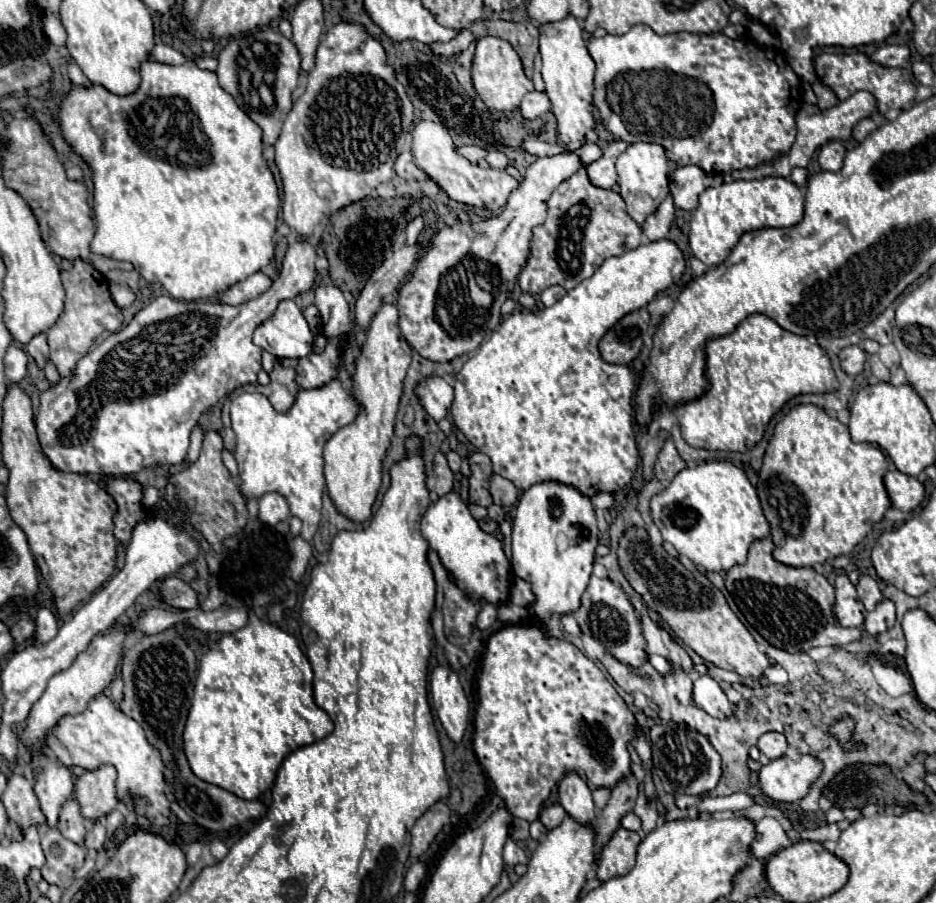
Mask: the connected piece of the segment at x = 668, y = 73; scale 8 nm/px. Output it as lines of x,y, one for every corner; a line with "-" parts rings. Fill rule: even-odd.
635,25
629,33
617,37
617,35
605,35
601,39
591,37
587,41
587,49
597,65
595,71
595,91
593,91
593,105
599,113
601,123
607,127
607,131
625,143
657,143
665,147
667,157
677,163
677,165
697,165
705,173
729,173
733,169
751,169
761,163
771,163
777,157
789,153
793,141
795,141
795,115
791,111
791,83
799,83
795,71
789,67
787,59
783,53
777,53
775,49
763,49
753,41
743,41
743,39
729,39
723,33
713,33
713,35
693,35
693,33
675,33
675,35
657,35
651,31
647,25

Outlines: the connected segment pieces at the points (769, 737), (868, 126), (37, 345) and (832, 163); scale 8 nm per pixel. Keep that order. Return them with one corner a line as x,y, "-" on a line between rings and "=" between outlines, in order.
763,733
759,737
759,743
757,743
759,751
769,759
779,759
785,755
785,749
787,749
787,741
785,741
785,735
783,733
=
863,119
863,121
859,121
859,125
855,127
855,131
853,131
853,139
857,139
859,143
869,135
869,133
873,133
877,129
877,125
875,125
875,121
873,119
=
37,333
27,345
25,345
25,351
35,359
35,363
39,365
39,369
43,369
43,363
47,361
49,357
49,347
47,347
47,339
43,333
=
829,141
819,149
819,165
825,171
839,171
843,167
843,159
845,159
845,147
839,141

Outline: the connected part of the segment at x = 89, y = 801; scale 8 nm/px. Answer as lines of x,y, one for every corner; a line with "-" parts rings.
111,765
97,771
85,771
75,783
75,795
81,805
81,815
87,821
107,817
115,807
115,769

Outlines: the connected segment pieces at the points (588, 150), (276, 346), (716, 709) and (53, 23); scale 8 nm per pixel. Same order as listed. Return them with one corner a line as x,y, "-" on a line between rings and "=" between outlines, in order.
586,143
576,151
576,154
581,159
582,164
586,167
591,162
599,159
602,155
602,151
596,144
=
287,299
279,303
271,319
255,329
253,343
275,357
299,359
313,353
315,333
309,329
295,301
=
709,675
695,679
693,701
697,707
701,707
703,711
707,711
711,717
717,717
717,719
725,719
735,713
735,705
727,699
719,683
=
43,15
43,27
45,27
45,35
49,37
51,43
55,45
65,45
65,39
67,39
67,33
65,29
61,27
61,23
57,23
57,17
53,15

